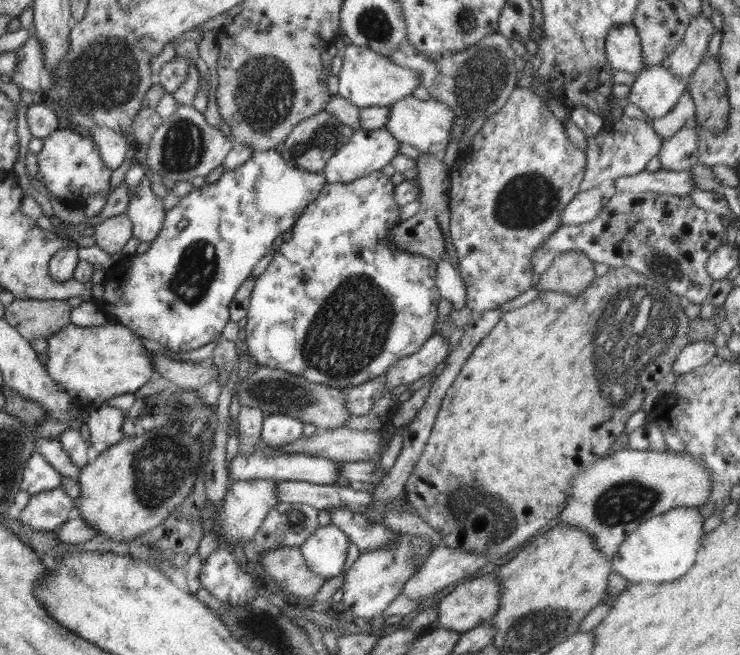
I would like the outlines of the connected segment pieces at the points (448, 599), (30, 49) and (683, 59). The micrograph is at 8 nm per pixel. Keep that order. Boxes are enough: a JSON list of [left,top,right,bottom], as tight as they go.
[[438,573,503,633],[11,32,49,93],[661,14,714,85]]

